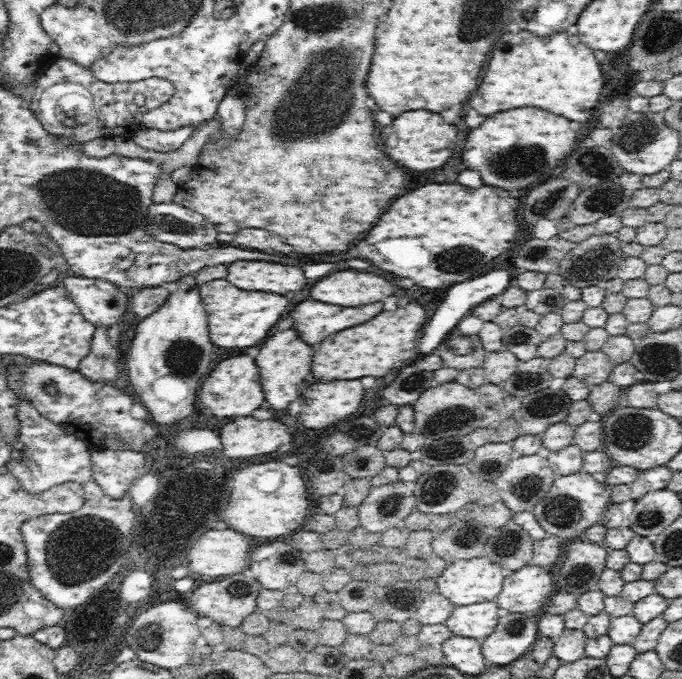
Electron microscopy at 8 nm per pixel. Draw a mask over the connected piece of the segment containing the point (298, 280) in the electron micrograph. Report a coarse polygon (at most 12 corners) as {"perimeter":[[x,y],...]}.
{"perimeter":[[234,262],[228,280],[242,290],[296,292],[298,266]]}

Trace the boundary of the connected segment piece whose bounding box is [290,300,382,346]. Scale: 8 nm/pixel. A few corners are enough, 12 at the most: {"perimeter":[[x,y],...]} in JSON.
{"perimeter":[[306,300],[290,312],[300,340],[314,346],[370,320],[382,302],[360,308]]}

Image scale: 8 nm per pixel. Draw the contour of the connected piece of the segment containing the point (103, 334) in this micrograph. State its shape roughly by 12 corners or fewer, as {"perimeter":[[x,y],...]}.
{"perimeter":[[95,326],[88,356],[78,370],[92,382],[116,386],[120,347],[108,327]]}

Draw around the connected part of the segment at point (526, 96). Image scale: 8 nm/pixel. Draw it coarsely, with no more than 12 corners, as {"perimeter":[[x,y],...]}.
{"perimeter":[[578,36],[494,46],[470,106],[592,116],[600,62]]}

